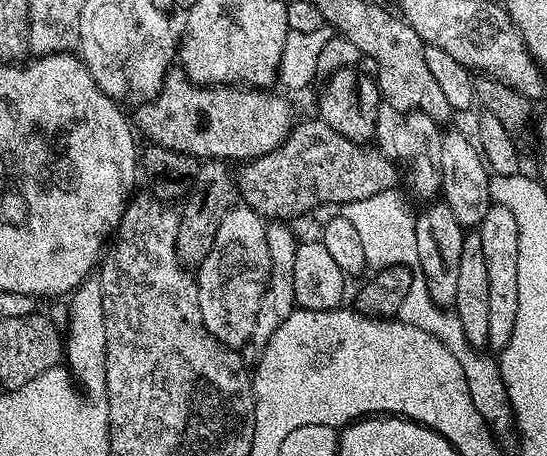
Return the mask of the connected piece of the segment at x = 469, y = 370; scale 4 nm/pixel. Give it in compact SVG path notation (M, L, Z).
M415 280L410 294L402 305L401 321L405 322L407 326L424 328L424 332L439 338L448 348L448 352L452 352L456 356L456 364L460 364L466 377L468 394L472 396L472 404L475 405L476 412L480 412L481 417L484 417L485 414L514 413L508 396L508 388L502 379L502 370L498 367L497 357L471 347L468 336L464 336L464 328L460 328L460 320L453 312L447 313L447 318L442 314L445 314L443 307L437 306L432 300L425 282Z

